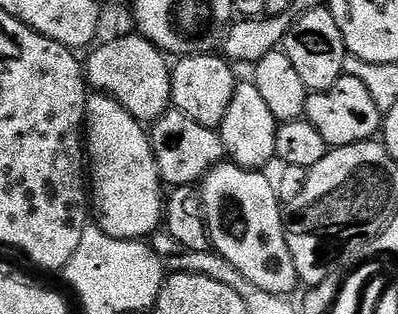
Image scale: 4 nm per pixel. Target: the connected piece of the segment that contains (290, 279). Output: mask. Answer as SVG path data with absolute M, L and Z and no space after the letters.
M220 162L203 177L201 181L201 189L203 188L203 193L200 194L198 203L201 205L201 211L203 214L203 221L207 223L207 230L211 237L211 248L214 251L218 252L223 259L230 262L233 267L237 270L241 270L241 274L245 274L245 278L249 278L249 282L253 282L253 286L258 288L263 288L267 292L272 292L278 296L290 297L292 295L291 291L295 287L300 287L301 281L299 275L297 274L297 266L293 266L293 254L289 251L289 244L287 242L287 232L286 232L286 221L285 221L285 212L281 207L279 196L276 192L276 185L273 183L272 177L271 180L259 170L252 170L249 168L241 168L238 164L233 164L230 162Z

